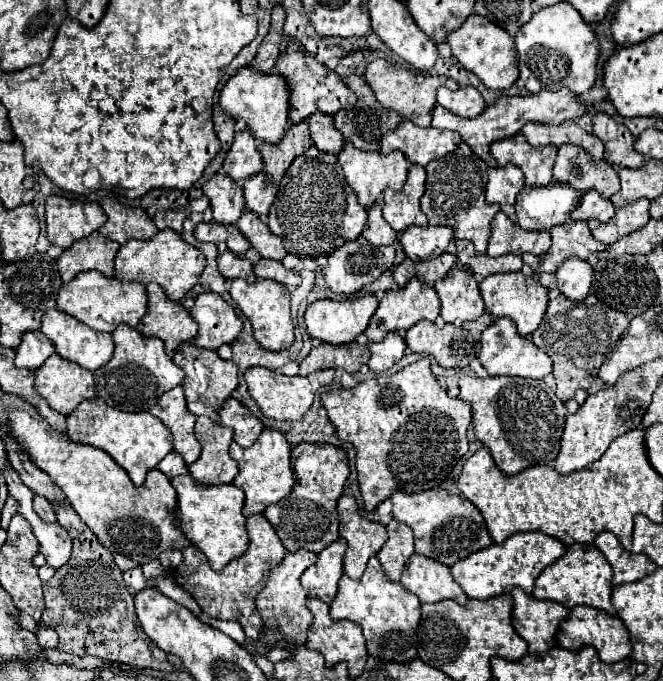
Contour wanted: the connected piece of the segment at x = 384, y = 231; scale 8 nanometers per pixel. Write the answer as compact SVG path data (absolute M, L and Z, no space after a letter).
M375 202L369 208L369 218L363 228L363 236L375 246L391 246L397 240L397 232L385 222L381 210L383 210L383 202Z

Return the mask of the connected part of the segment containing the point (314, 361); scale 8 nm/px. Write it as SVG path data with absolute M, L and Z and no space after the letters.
M359 342L343 344L343 346L331 346L331 344L319 344L309 352L309 356L301 362L299 376L309 376L317 370L325 368L341 368L349 374L359 372L361 366L369 362L369 348L361 346Z

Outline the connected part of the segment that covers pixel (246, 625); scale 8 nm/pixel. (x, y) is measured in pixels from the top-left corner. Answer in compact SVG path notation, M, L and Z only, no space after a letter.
M253 514L247 518L247 532L251 540L249 550L241 558L233 560L221 572L215 572L209 568L209 560L197 546L189 546L189 548L183 548L183 562L171 572L171 576L181 588L185 588L197 600L203 612L219 620L237 620L243 626L247 638L257 638L259 628L263 626L263 620L261 620L261 614L257 612L255 596L265 586L265 578L269 570L277 566L287 552L279 536L275 534L273 526L269 524L269 520L265 520L263 514Z

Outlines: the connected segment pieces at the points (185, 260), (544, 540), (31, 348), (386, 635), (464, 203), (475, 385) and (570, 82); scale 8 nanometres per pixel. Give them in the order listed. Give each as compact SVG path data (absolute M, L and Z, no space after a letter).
M161 230L149 240L129 240L125 246L119 248L115 256L115 278L117 280L135 280L141 284L157 282L169 300L179 302L199 280L201 272L205 268L205 256L193 248L191 244L185 244L181 236L173 230Z
M519 532L509 536L503 544L491 544L489 548L483 548L467 556L465 560L459 560L451 566L451 574L469 598L487 600L493 596L509 594L515 586L519 586L523 592L531 592L535 578L543 572L543 568L559 560L563 552L565 546L551 536L545 536L541 532Z
M33 330L21 336L21 344L15 352L17 352L15 356L17 368L35 370L55 352L55 348L51 346L49 340L45 340L45 336L41 336L41 330Z
M377 558L367 562L367 570L361 580L341 576L339 590L331 602L329 614L333 620L351 620L359 624L363 628L363 636L367 638L367 652L371 656L385 662L409 662L417 658L413 636L421 620L421 602L399 582L389 580Z
M461 144L455 156L445 156L433 160L427 166L427 184L421 198L421 210L431 226L449 226L453 230L453 240L469 240L475 244L477 254L485 254L487 238L491 232L493 216L499 212L497 204L485 202L485 180L487 166L477 158L469 146Z
M463 376L459 380L459 388L461 388L459 398L471 404L471 418L473 418L473 430L477 440L481 440L489 448L497 468L503 474L511 476L535 464L555 462L559 454L559 442L561 442L567 412L563 402L555 396L555 392L543 380L529 380L529 378L515 378L515 376L493 376L493 378Z
M567 2L535 12L515 34L515 46L519 58L519 78L531 94L539 90L557 92L561 88L569 88L573 94L581 96L595 84L599 42L593 30L581 20L579 12Z

